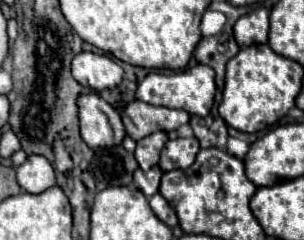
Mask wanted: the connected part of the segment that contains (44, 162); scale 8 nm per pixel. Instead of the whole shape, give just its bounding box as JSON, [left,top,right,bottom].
[16,155,56,195]

